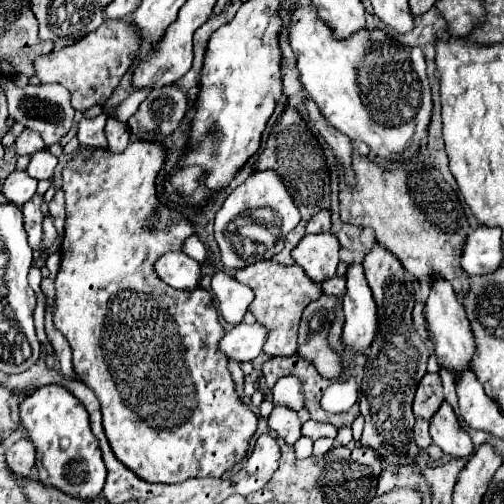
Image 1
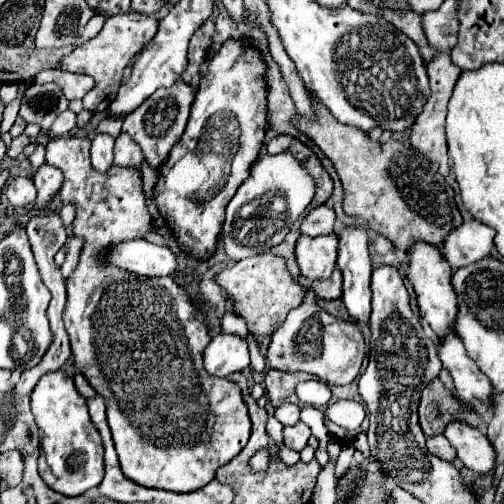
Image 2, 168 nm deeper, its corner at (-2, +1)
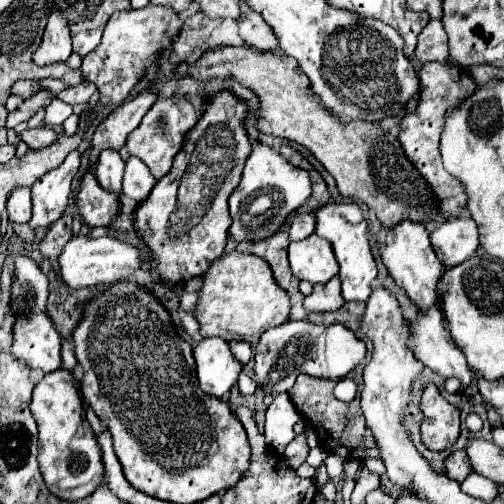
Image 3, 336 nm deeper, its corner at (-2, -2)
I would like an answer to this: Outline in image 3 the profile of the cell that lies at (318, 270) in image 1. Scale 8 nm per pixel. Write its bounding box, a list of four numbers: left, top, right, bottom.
[289,233,339,283]

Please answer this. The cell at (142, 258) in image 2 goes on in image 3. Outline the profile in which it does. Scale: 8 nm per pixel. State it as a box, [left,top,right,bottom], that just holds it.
[59,235,141,289]

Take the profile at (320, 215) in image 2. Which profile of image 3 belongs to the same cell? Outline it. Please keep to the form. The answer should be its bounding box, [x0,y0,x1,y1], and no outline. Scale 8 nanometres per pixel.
[289,213,315,241]

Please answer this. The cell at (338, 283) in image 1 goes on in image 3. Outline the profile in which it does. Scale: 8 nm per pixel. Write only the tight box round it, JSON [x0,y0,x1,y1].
[303,275,343,311]

